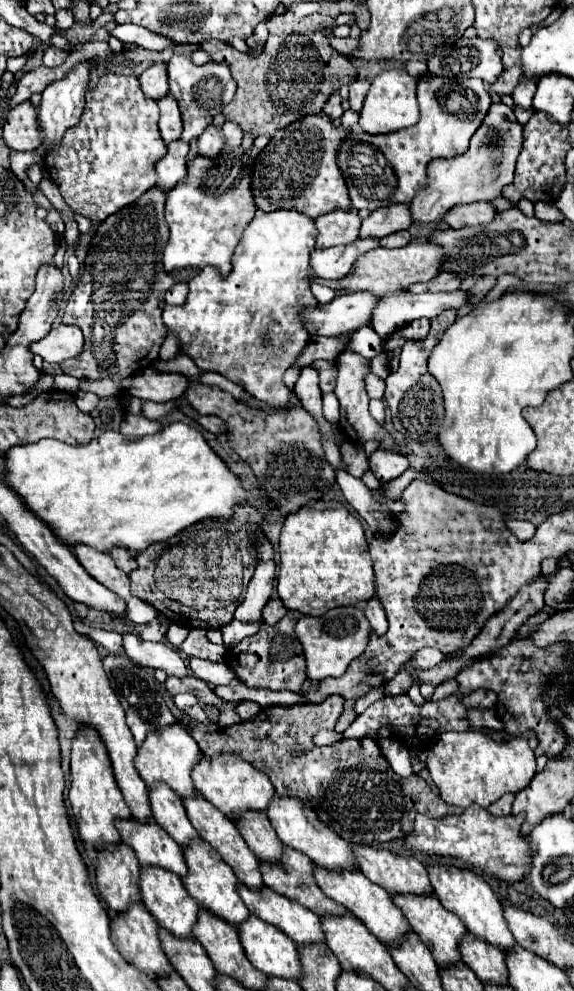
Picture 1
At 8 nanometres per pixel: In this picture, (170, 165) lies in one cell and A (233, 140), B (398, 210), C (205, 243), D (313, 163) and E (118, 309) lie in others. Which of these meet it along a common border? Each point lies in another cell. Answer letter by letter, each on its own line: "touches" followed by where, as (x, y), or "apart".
A: apart
B: apart
C: touches (181, 179)
D: apart
E: touches (161, 188)

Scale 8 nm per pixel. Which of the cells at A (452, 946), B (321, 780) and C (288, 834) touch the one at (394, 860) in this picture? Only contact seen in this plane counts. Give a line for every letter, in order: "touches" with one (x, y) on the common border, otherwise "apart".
A: touches (411, 893)
B: touches (367, 845)
C: touches (353, 856)

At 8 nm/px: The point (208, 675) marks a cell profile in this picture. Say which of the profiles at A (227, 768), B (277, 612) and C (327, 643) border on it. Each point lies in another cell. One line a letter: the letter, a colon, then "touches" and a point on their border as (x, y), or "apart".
A: apart
B: apart
C: apart

